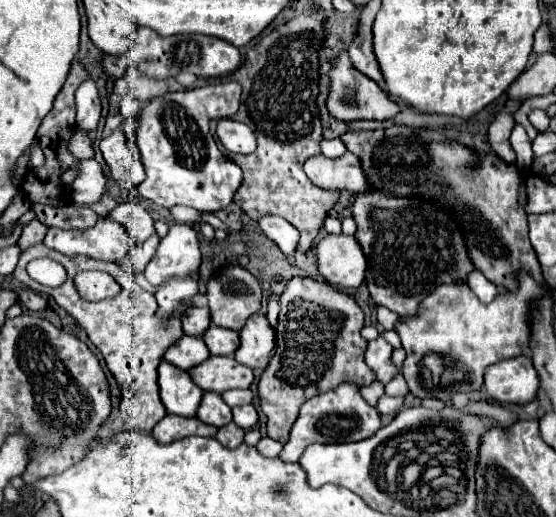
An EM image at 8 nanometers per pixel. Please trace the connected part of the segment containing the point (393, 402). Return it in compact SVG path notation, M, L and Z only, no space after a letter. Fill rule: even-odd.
M384 394L378 401L377 408L380 414L395 415L404 402L403 397L392 397Z

